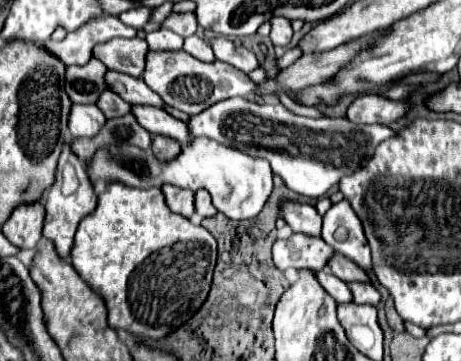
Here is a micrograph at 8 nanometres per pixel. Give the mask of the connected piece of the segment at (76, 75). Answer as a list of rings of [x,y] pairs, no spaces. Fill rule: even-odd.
[[[91,58],[85,66],[67,66],[67,94],[75,104],[97,104],[105,86],[105,74],[109,68],[97,58]]]

